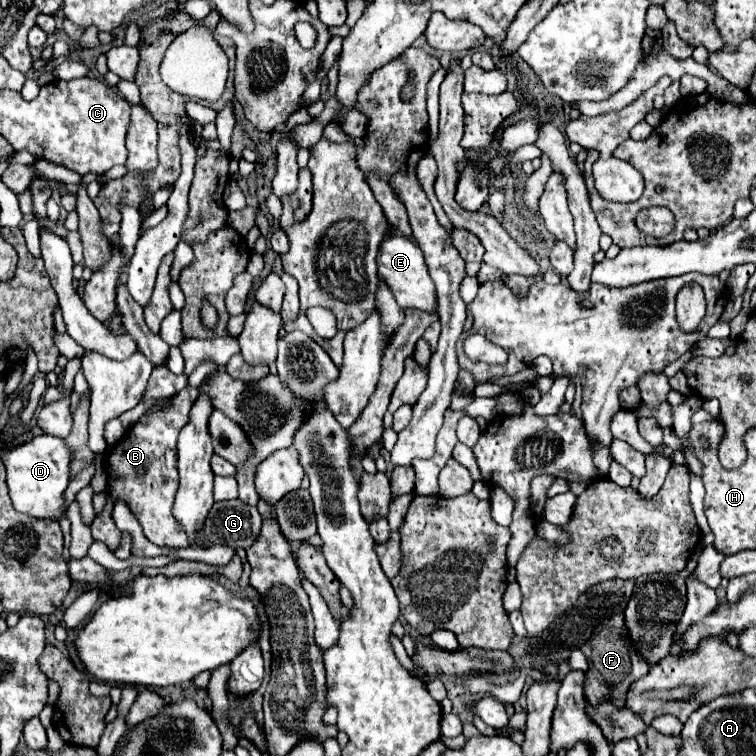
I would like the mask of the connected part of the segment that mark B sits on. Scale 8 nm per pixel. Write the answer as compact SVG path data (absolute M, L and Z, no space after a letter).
M184 388L182 392L174 394L170 404L166 408L156 408L154 410L154 418L144 418L144 422L136 422L132 428L126 430L124 438L106 452L104 456L104 472L108 476L108 492L106 492L106 506L104 510L94 518L90 530L92 530L92 538L98 542L104 542L108 546L108 550L116 550L120 546L122 540L122 532L120 536L116 536L116 524L112 520L112 508L118 500L122 500L132 514L136 514L136 518L140 520L142 528L144 528L144 536L160 546L160 548L184 548L188 546L186 534L176 526L176 520L172 516L172 504L174 504L174 494L178 490L178 472L176 472L176 438L178 432L184 428L184 424L188 424L188 416L190 416L190 408L192 404L198 400L200 390L198 388Z

